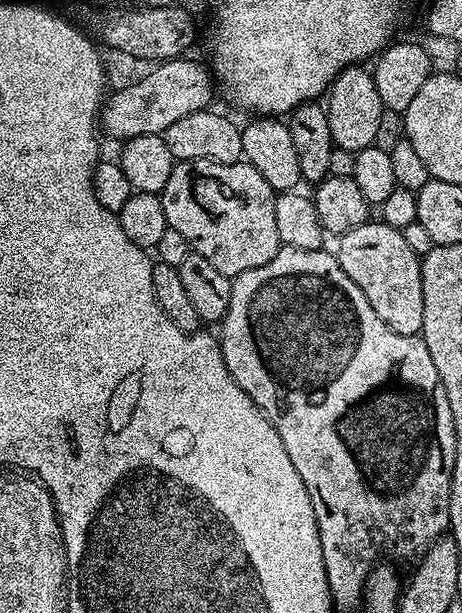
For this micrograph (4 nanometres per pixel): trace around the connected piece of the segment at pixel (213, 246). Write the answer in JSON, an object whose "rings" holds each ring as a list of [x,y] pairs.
{"rings":[[[194,160],[193,162],[176,162],[170,172],[170,180],[166,180],[166,188],[159,194],[162,212],[166,212],[168,228],[179,232],[185,239],[191,253],[206,256],[218,272],[235,276],[242,272],[250,272],[250,268],[262,268],[262,264],[270,264],[282,245],[278,236],[278,223],[274,216],[276,194],[262,180],[258,168],[246,161],[234,164],[218,164],[210,160]]]}

